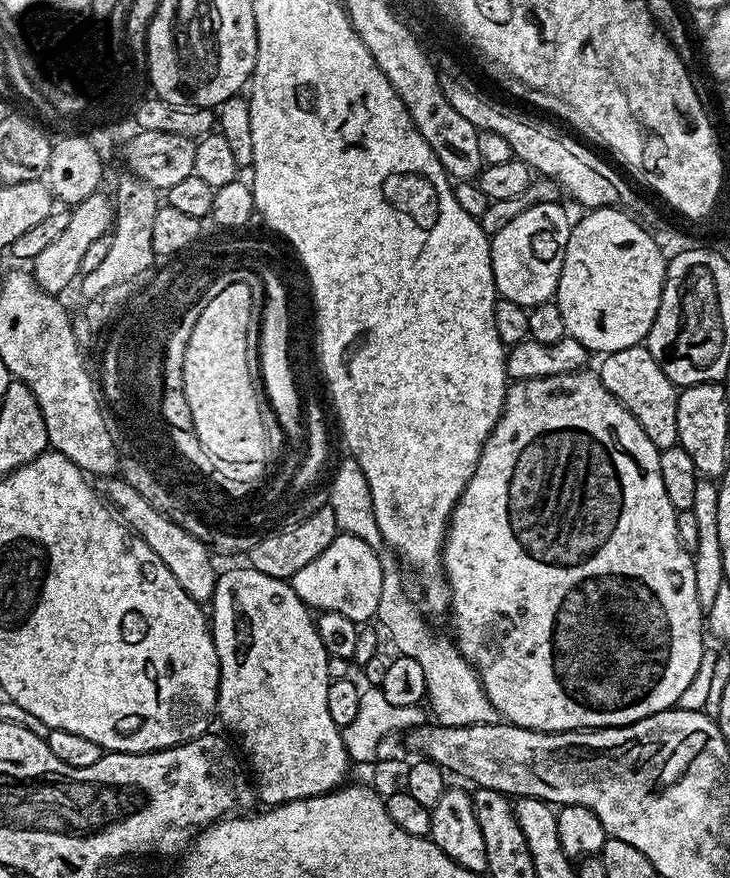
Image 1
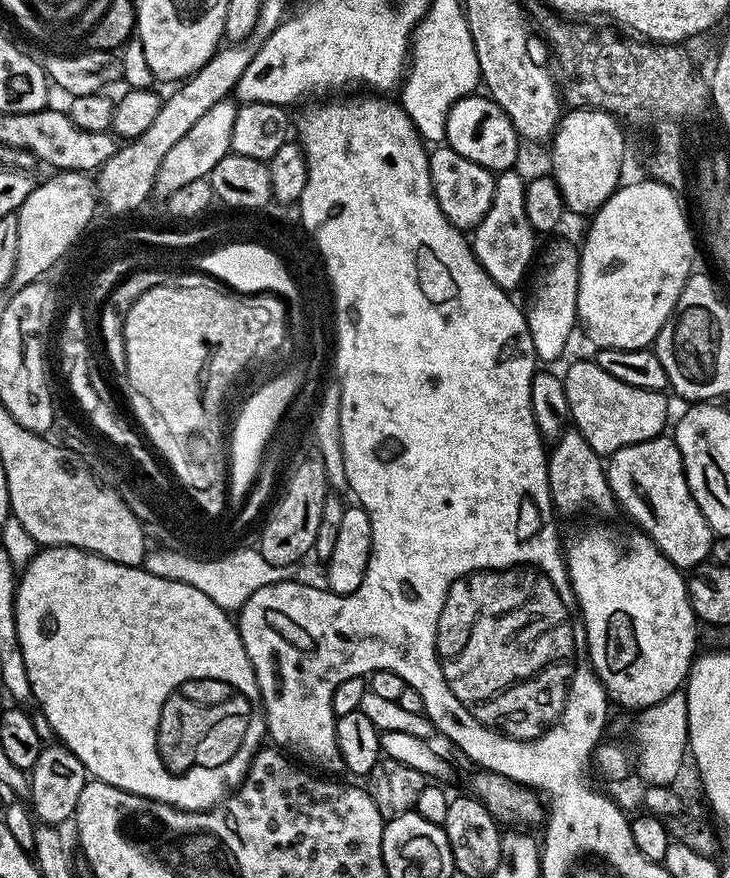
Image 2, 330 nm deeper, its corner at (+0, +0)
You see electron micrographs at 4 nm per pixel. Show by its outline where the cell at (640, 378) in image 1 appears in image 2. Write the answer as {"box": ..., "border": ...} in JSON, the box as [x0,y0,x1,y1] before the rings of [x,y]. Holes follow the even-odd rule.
{"box":[562,358,668,457],"border":[[[592,358],[574,361],[568,373],[563,373],[562,379],[571,423],[600,457],[613,456],[626,446],[665,435],[668,400],[664,392],[642,390],[638,386],[630,386],[630,382],[621,382],[606,374],[606,370],[602,370],[602,366],[598,366]]]}

